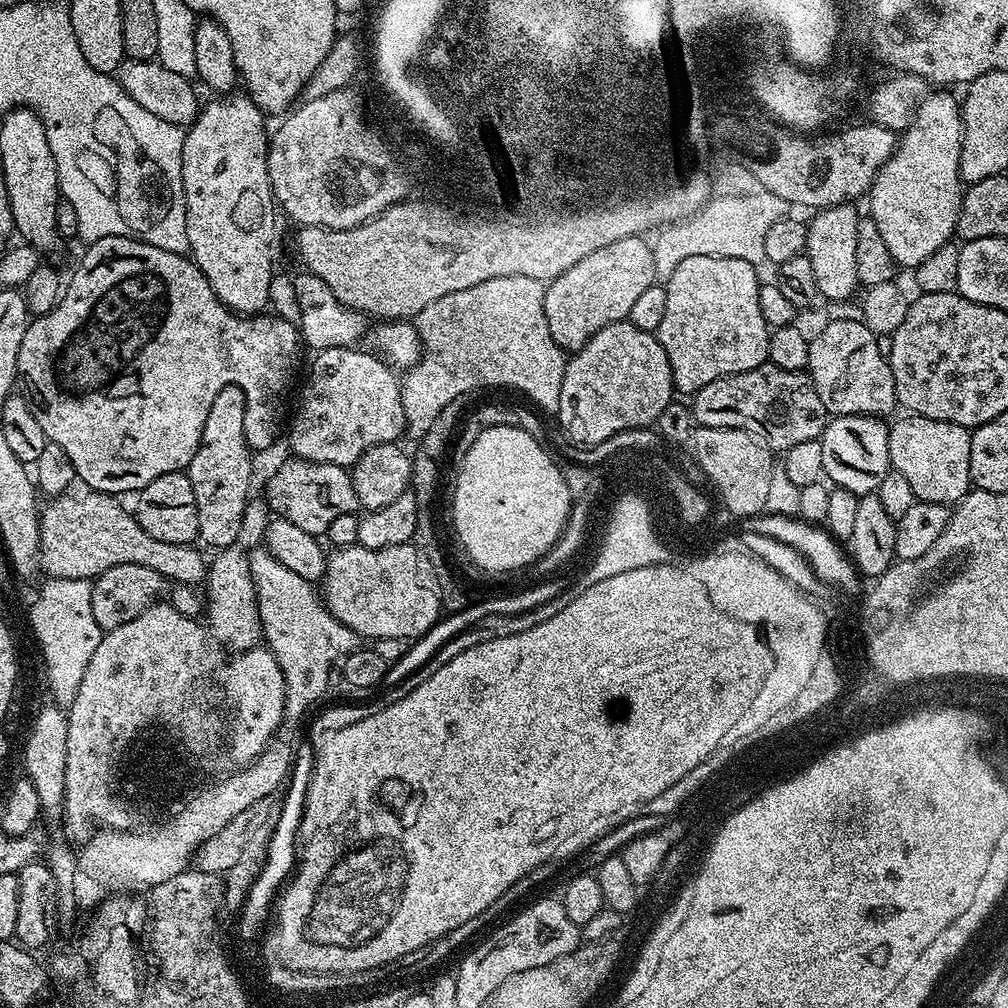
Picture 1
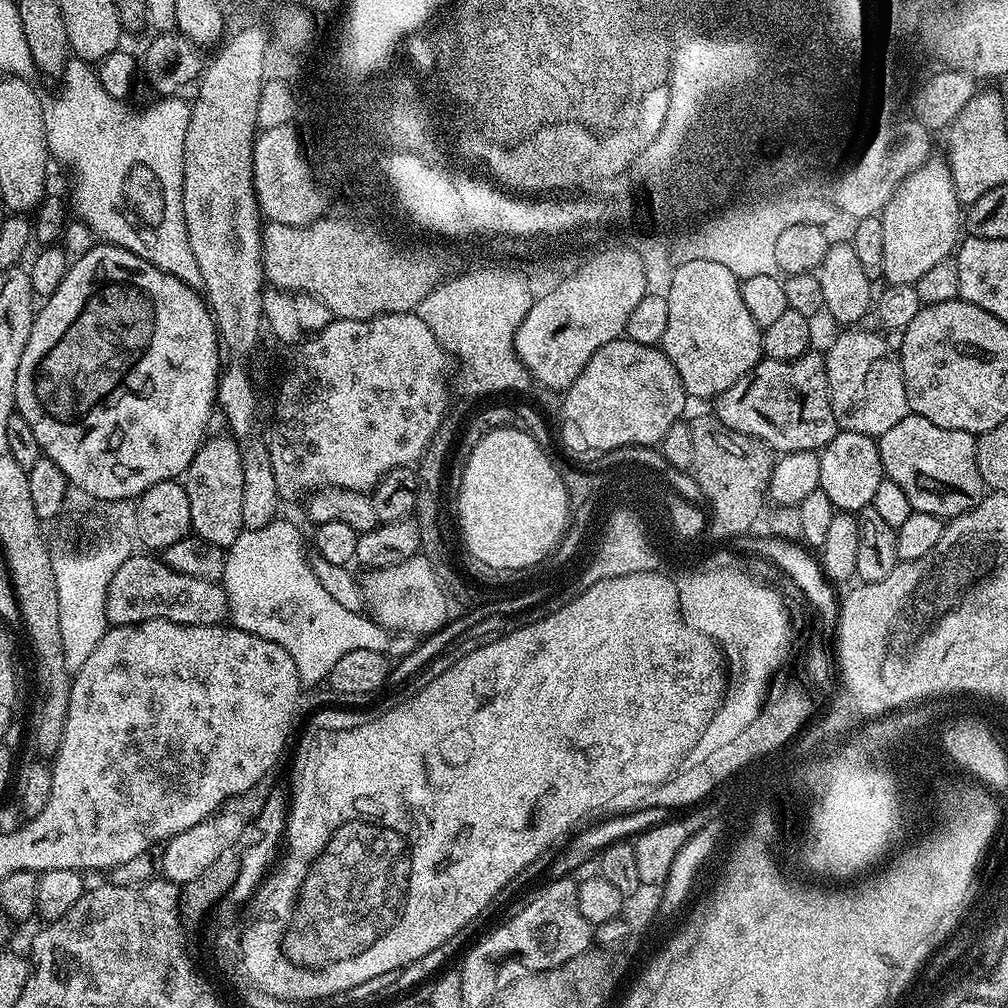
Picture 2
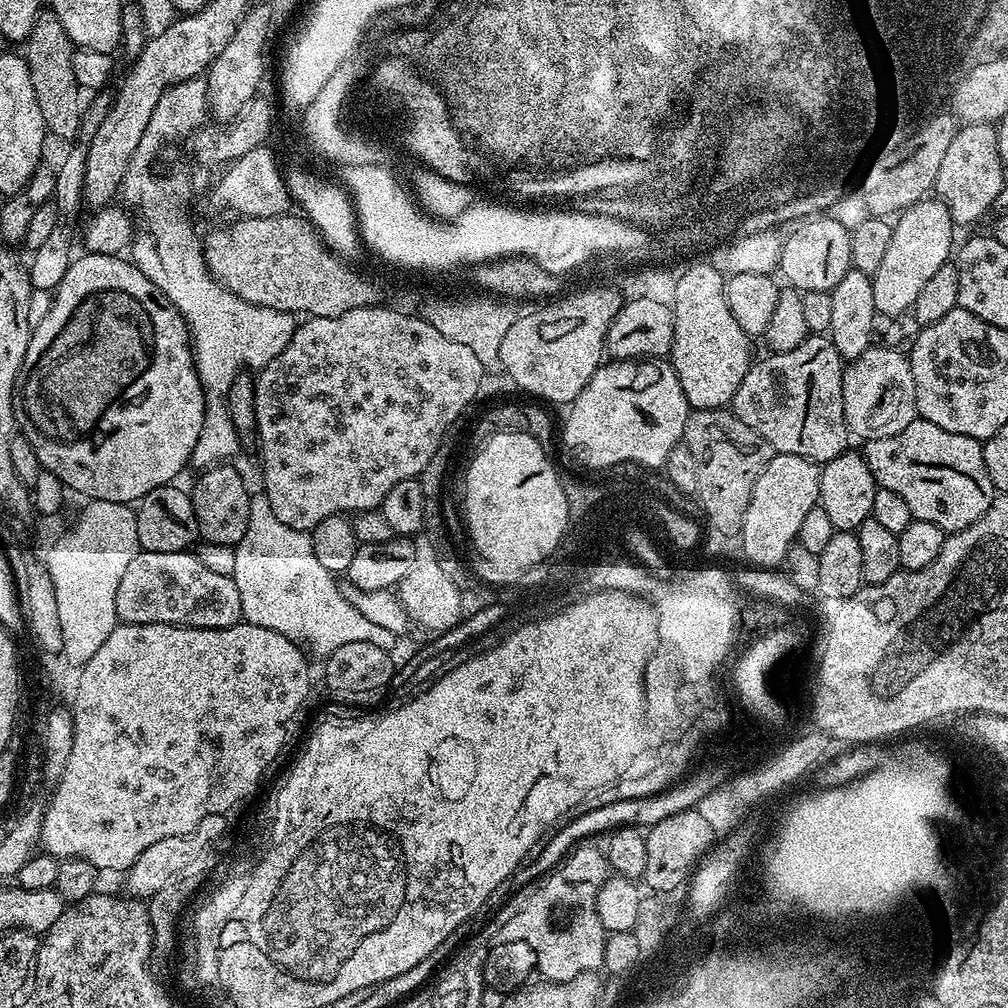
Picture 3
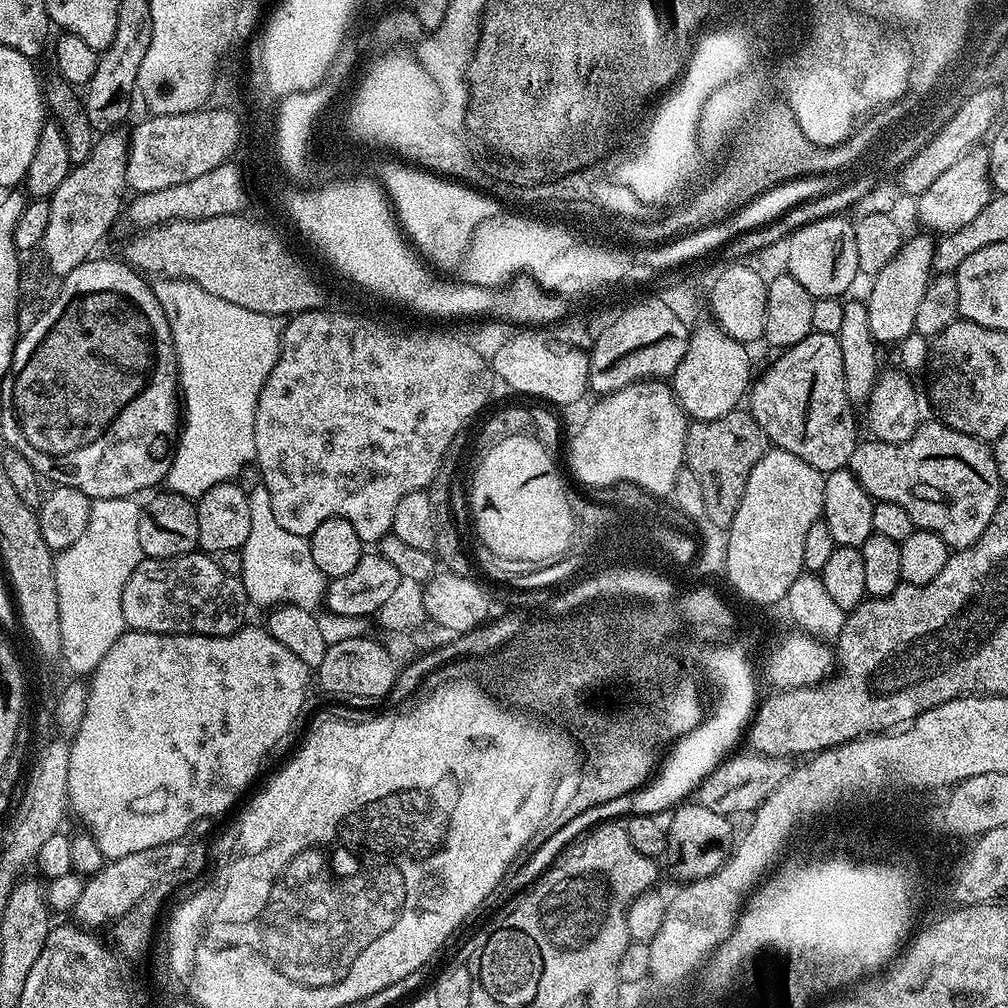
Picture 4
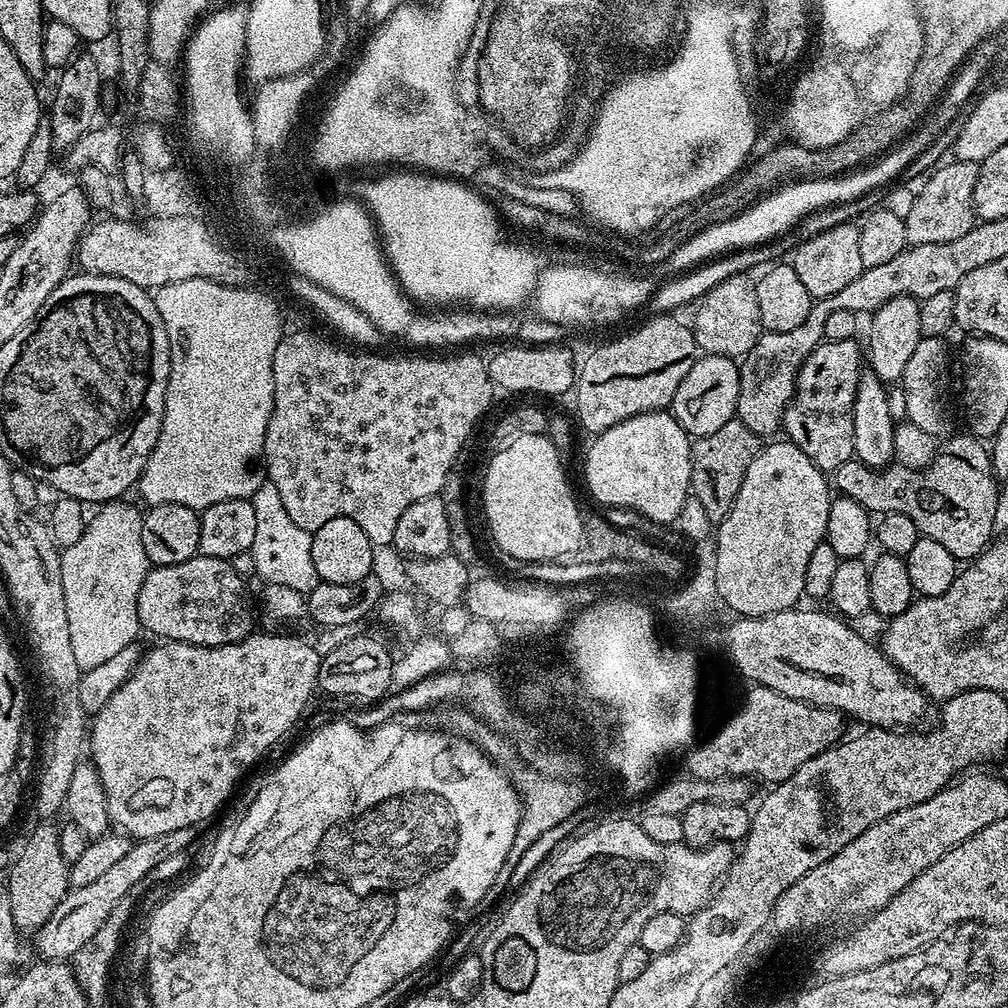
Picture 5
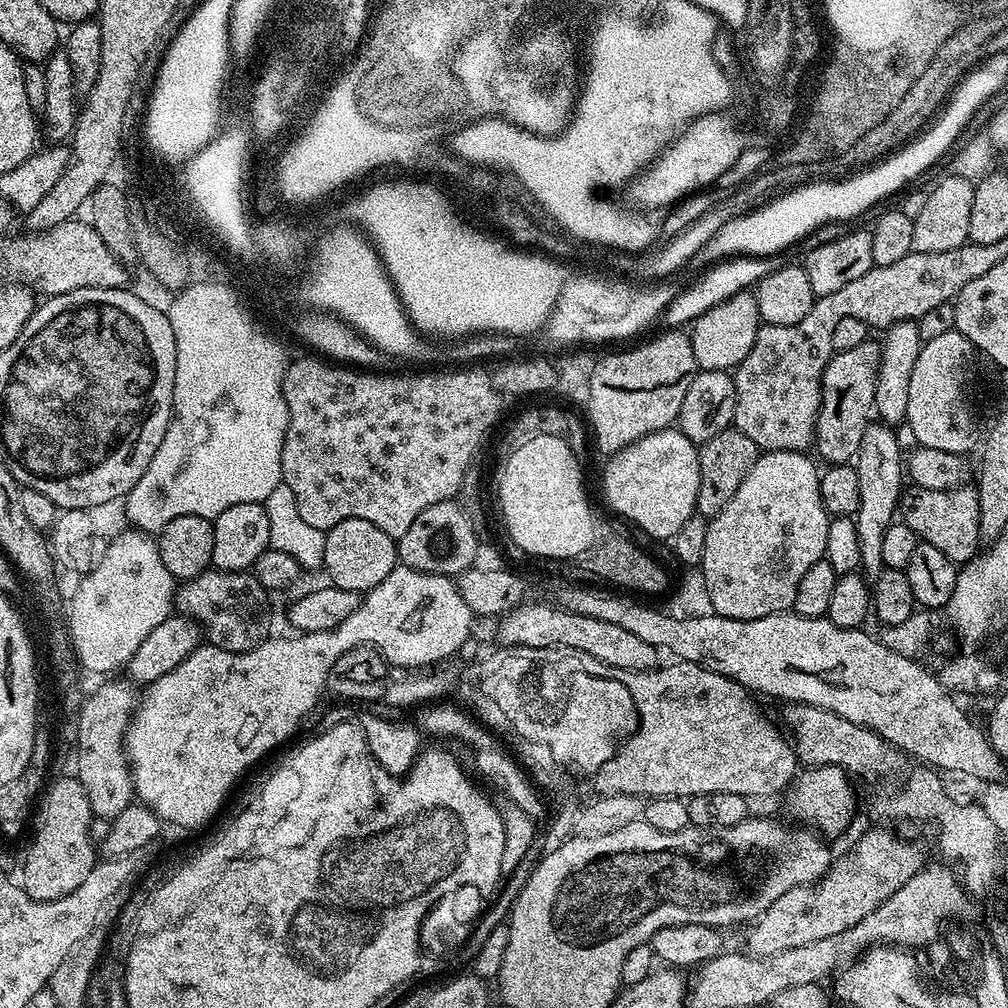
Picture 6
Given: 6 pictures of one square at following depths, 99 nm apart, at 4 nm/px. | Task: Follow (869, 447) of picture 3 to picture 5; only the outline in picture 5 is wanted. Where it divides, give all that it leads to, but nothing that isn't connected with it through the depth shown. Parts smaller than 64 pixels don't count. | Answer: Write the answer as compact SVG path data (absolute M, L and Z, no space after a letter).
M967 435L956 436L953 440L942 444L942 450L937 451L936 457L925 468L908 468L904 464L893 462L887 468L877 470L867 468L861 460L855 458L842 462L842 466L838 466L834 473L835 491L861 504L869 514L885 512L906 514L906 518L914 522L923 539L933 540L939 542L941 546L946 546L946 550L950 550L950 554L958 562L971 562L988 547L993 539L999 491L997 478L992 473L989 449L985 445L983 448L980 445L983 443L975 435Z

